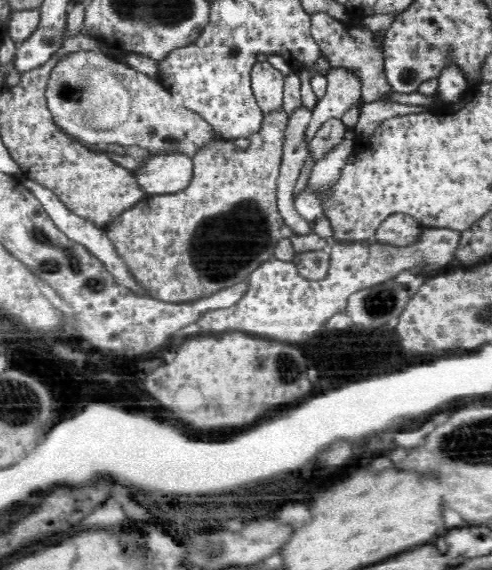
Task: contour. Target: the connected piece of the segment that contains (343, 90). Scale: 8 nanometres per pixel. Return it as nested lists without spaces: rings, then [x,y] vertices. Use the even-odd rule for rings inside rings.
[[[331,67],[325,76],[327,89],[321,93],[322,98],[312,109],[312,116],[303,136],[305,141],[310,142],[327,119],[342,119],[343,113],[362,99],[361,78],[355,72]]]

